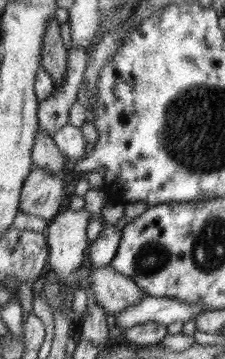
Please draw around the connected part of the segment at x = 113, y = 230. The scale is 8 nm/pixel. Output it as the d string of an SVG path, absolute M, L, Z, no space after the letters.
M103 225L99 238L92 241L87 252L88 266L92 268L105 268L110 266L117 252L122 230L117 225Z

